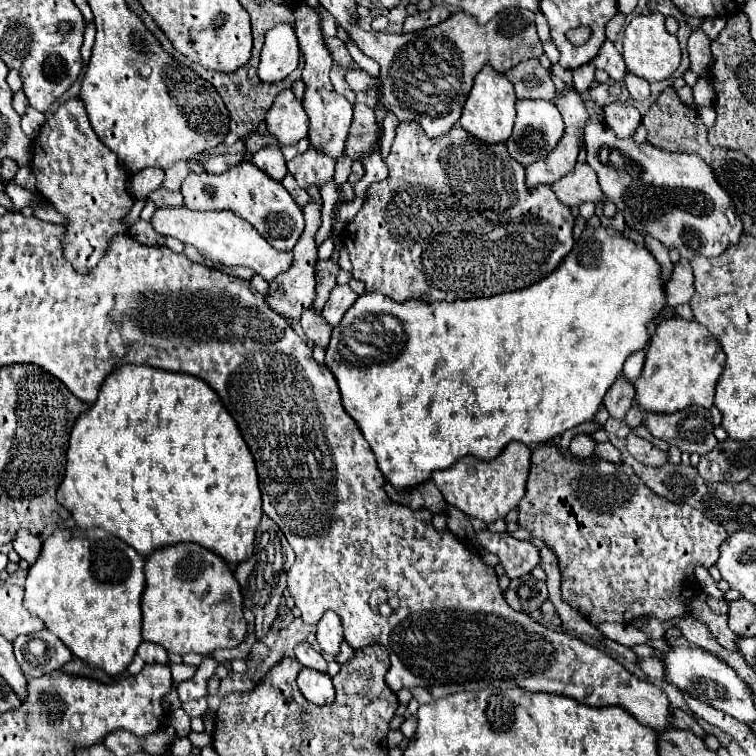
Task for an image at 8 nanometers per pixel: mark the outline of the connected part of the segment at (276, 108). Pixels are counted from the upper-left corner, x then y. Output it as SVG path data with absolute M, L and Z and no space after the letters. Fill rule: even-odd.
M290 89L278 93L264 117L264 125L280 145L294 145L308 135L308 115Z

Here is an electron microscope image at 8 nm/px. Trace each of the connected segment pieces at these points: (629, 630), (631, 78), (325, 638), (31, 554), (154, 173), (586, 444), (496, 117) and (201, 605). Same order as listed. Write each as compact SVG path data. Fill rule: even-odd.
M598 623L596 629L608 637L608 639L614 639L626 647L632 647L632 645L640 645L640 643L646 643L650 637L646 633L642 633L640 629L636 629L634 625L624 625L624 623Z
M628 73L626 79L624 79L624 83L626 83L630 95L632 95L636 101L646 101L646 99L650 97L650 83L648 83L648 81L644 81L644 79Z
M326 611L324 617L320 619L318 631L316 631L316 641L324 653L330 653L334 657L340 653L340 645L344 641L344 635L342 635L340 617L334 611Z
M20 529L16 533L12 545L14 545L14 551L32 565L38 559L38 555L40 555L42 539L38 535L34 535L34 533L28 533L26 529Z
M144 169L144 171L140 171L140 173L136 173L132 177L128 189L136 199L144 199L154 189L160 189L162 181L164 181L164 171L160 171L160 169Z
M578 433L570 441L570 453L574 457L596 457L594 447L596 447L596 441L586 433Z
M490 65L482 67L482 71L474 77L474 87L466 99L462 117L460 117L460 125L476 139L484 141L484 143L506 143L510 133L512 133L512 125L516 119L516 95L512 89L512 83L496 73Z
M196 543L168 545L146 557L144 565L146 589L142 593L142 639L162 645L166 651L186 655L206 655L216 649L238 647L246 635L246 621L242 615L242 593L230 567L212 551Z

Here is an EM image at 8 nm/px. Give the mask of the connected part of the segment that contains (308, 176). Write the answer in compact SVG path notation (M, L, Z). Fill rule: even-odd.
M308 149L306 153L288 161L288 171L294 175L300 189L308 191L310 187L322 189L326 181L334 177L335 165L332 157L316 153L314 149Z

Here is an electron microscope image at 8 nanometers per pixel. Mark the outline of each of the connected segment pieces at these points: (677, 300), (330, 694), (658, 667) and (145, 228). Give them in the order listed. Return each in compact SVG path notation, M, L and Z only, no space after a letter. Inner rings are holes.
M680 259L674 265L670 281L666 283L666 305L676 307L676 305L682 305L682 303L688 303L692 295L694 295L692 267L686 259Z
M302 667L298 675L298 687L314 705L330 705L334 701L334 685L326 673Z
M638 657L638 667L652 679L664 679L664 669L658 657Z
M138 219L138 221L130 227L128 233L130 233L130 237L136 237L136 241L140 241L140 243L144 243L144 245L160 245L160 247L166 245L166 243L164 243L164 237L158 235L148 221L140 221L140 219Z

